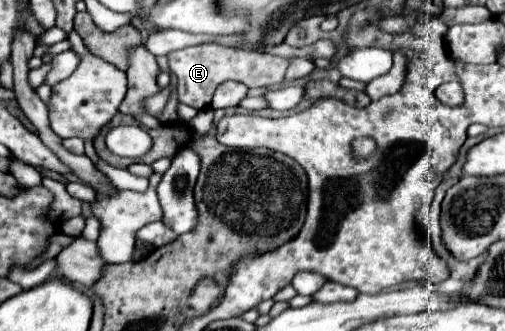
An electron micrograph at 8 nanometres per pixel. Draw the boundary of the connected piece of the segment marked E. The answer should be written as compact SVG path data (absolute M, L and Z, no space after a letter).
M202 43L196 47L186 47L180 51L168 53L168 67L172 75L178 79L178 99L194 109L210 107L212 95L216 87L224 81L240 81L248 87L270 87L280 85L284 81L284 73L288 69L290 59L274 57L260 51L244 51L244 49L230 49L220 43Z

